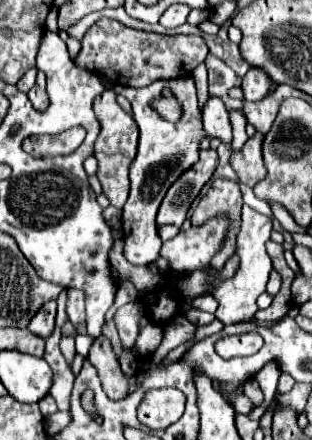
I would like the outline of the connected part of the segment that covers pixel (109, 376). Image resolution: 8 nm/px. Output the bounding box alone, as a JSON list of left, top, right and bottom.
[87,341,129,399]

